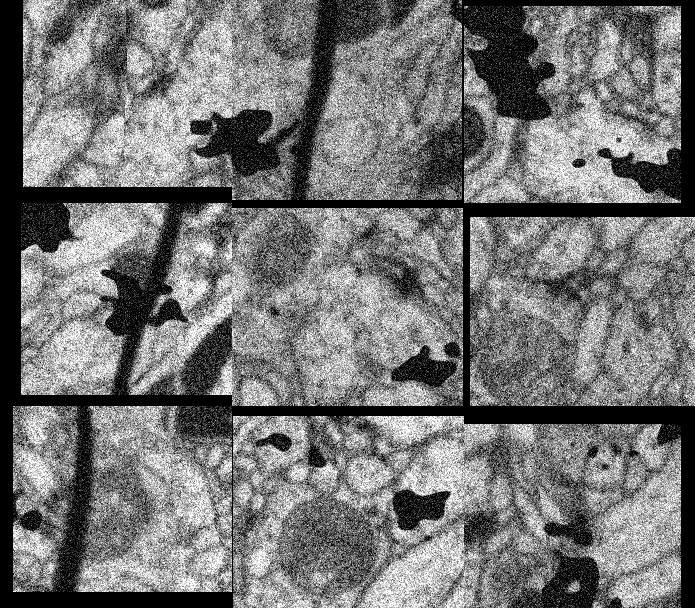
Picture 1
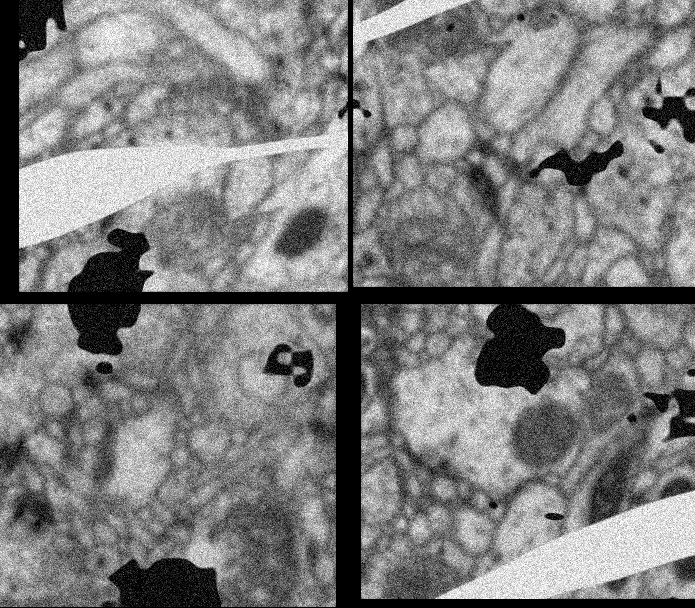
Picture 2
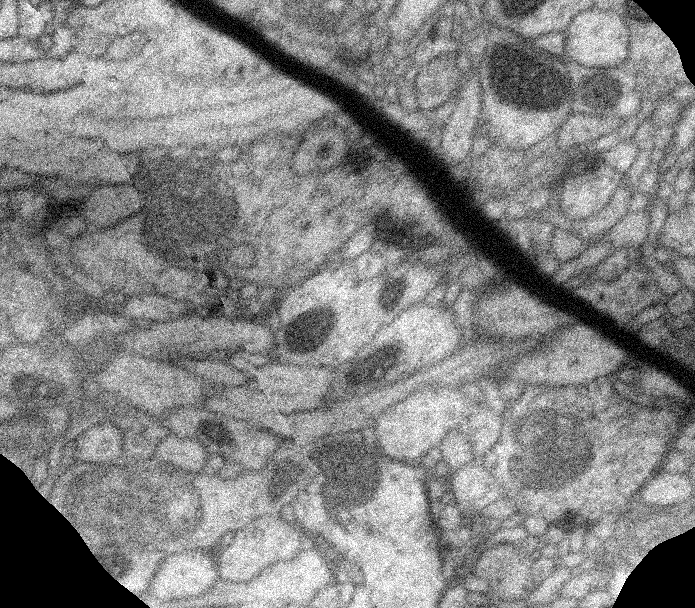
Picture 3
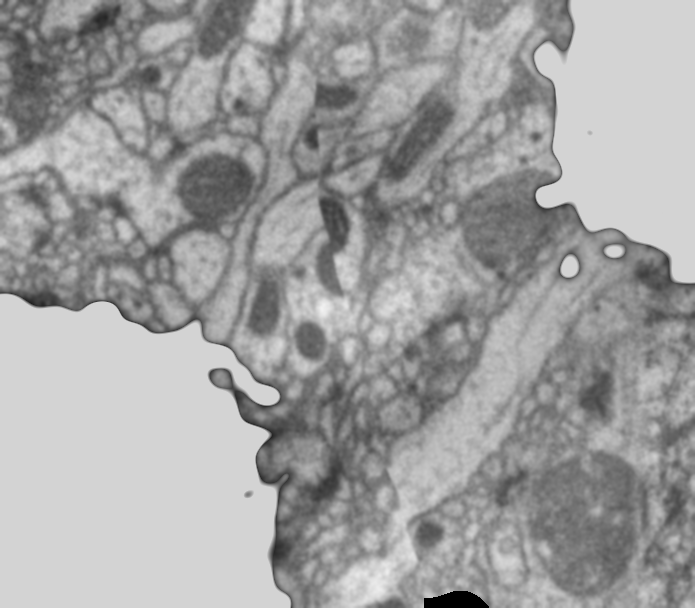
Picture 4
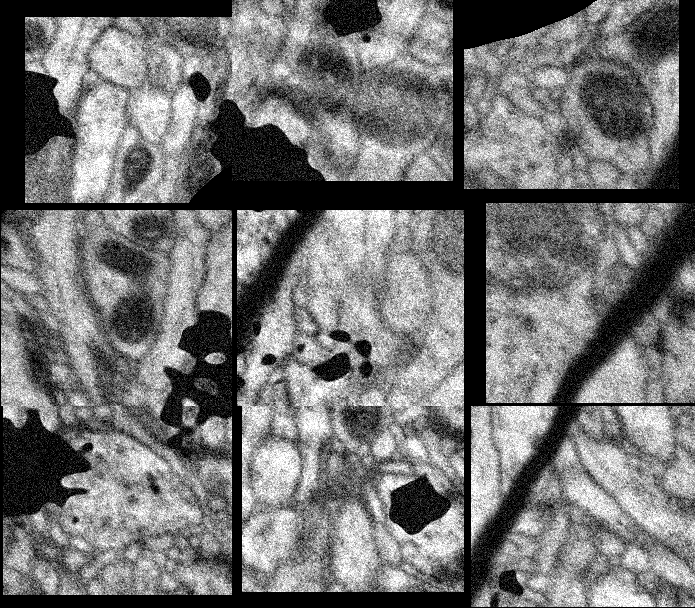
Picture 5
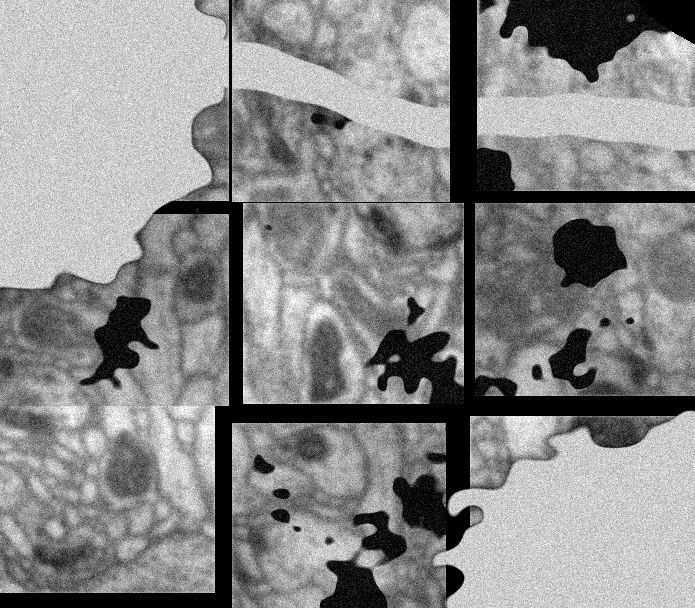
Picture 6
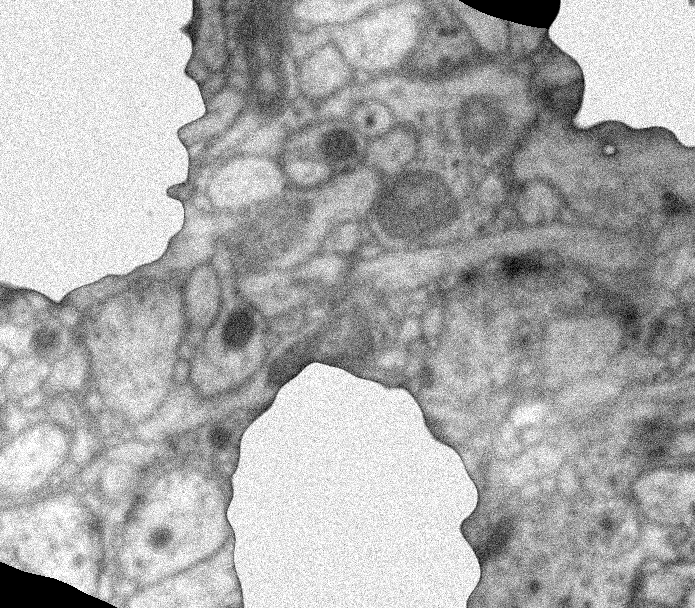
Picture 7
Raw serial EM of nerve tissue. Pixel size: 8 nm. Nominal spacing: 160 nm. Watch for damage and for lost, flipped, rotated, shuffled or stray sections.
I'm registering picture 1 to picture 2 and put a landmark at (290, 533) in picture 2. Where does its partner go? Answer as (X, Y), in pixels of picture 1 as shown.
(158, 486)

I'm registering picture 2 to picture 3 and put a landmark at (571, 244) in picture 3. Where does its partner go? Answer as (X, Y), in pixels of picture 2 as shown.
(606, 237)

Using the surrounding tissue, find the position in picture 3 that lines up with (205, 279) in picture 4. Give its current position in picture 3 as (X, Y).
(418, 413)

